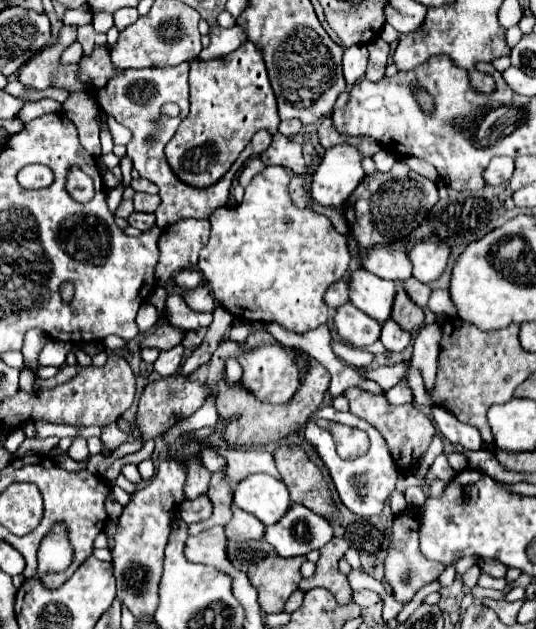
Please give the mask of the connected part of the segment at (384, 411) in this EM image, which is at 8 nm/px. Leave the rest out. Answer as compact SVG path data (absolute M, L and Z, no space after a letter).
M349 388L345 392L345 396L351 404L351 412L357 414L359 418L367 420L371 426L375 426L381 432L399 470L411 470L417 464L417 460L421 458L421 454L429 448L429 444L435 436L433 422L421 410L417 410L413 406L391 406L383 394L371 394L361 388Z

